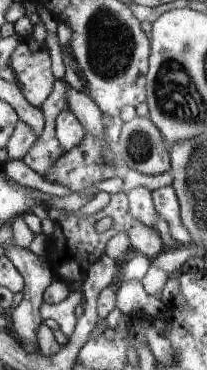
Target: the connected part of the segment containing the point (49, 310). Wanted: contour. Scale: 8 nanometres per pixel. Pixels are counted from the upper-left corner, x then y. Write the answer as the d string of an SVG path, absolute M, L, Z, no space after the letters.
M73 292L64 301L57 304L44 302L41 314L43 319L54 319L58 322L61 331L69 339L78 331L77 323L79 317L76 315L76 308L84 302L84 295Z

